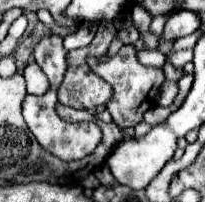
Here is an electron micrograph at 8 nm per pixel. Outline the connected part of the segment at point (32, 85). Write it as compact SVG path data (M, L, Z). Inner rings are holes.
M29 63L25 67L25 81L27 81L27 93L33 93L33 95L41 95L47 91L49 87L49 81L45 77L45 73L39 69L37 63Z

